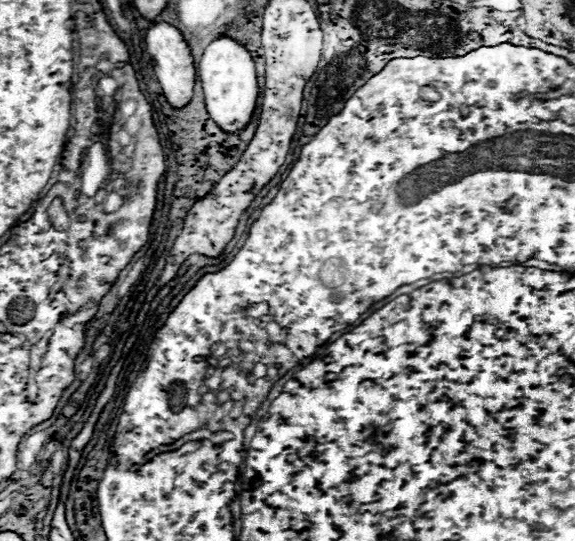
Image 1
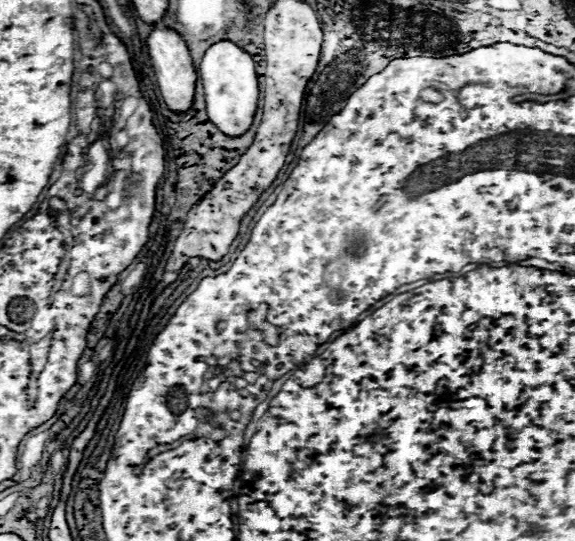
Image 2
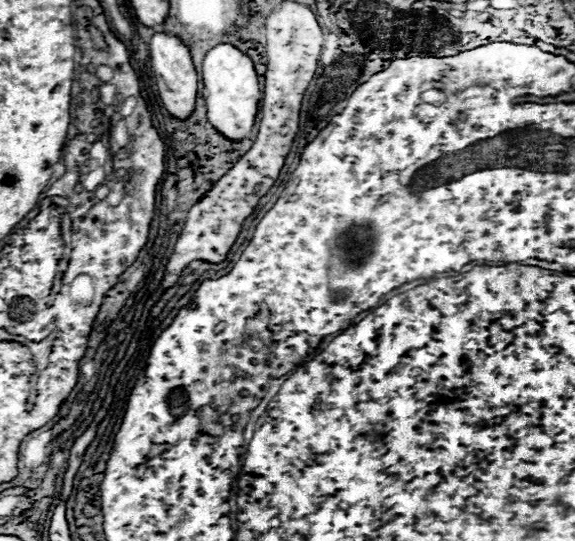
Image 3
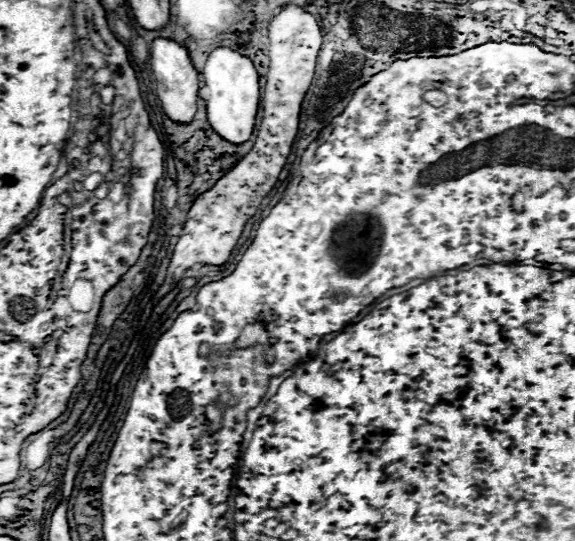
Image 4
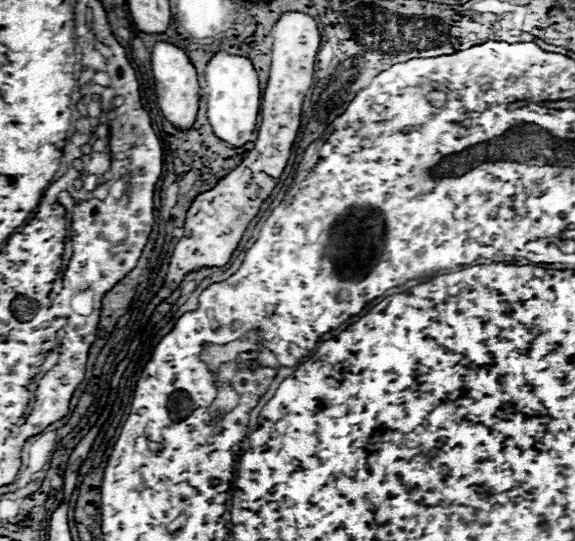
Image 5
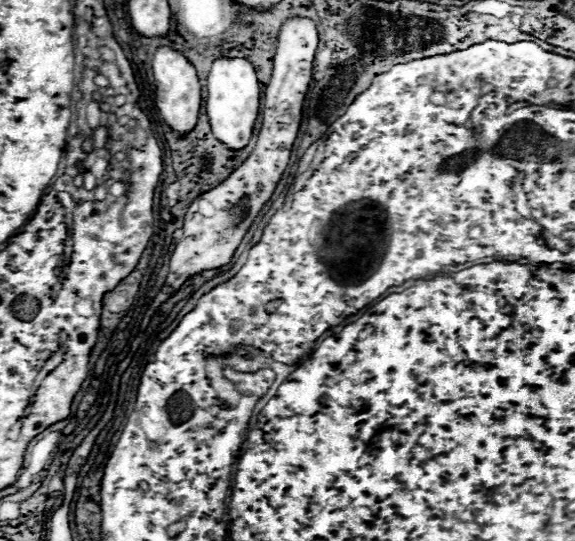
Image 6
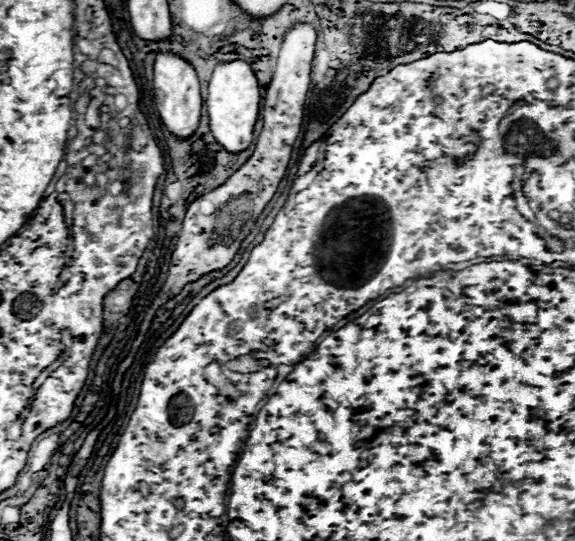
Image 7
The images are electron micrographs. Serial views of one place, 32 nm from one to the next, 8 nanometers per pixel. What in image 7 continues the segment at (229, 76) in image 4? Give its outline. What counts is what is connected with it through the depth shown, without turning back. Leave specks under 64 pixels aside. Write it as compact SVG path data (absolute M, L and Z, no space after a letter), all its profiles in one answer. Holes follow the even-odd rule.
M244 60L220 62L214 66L210 82L208 82L208 96L206 96L206 112L210 118L212 134L228 152L242 152L252 142L254 124L260 112L260 84L252 66Z

